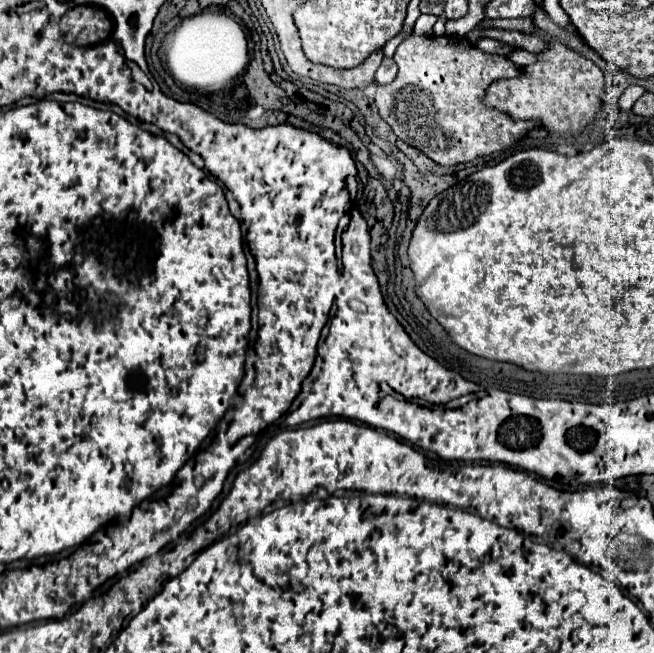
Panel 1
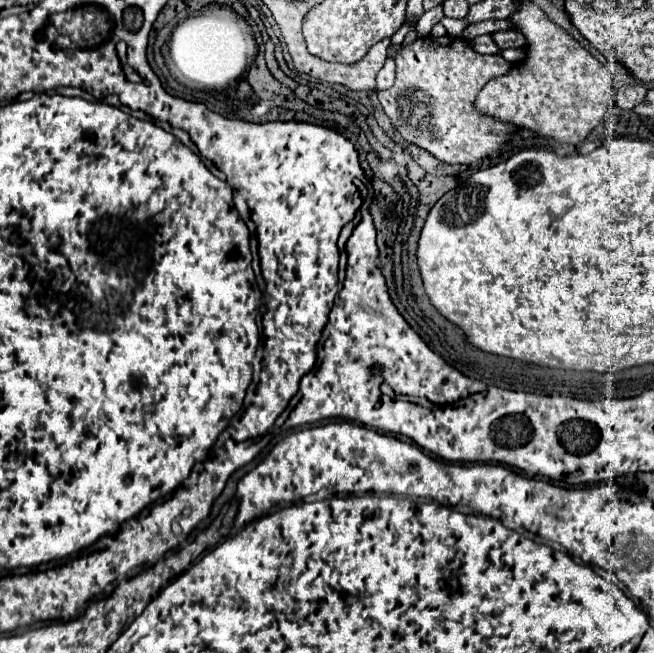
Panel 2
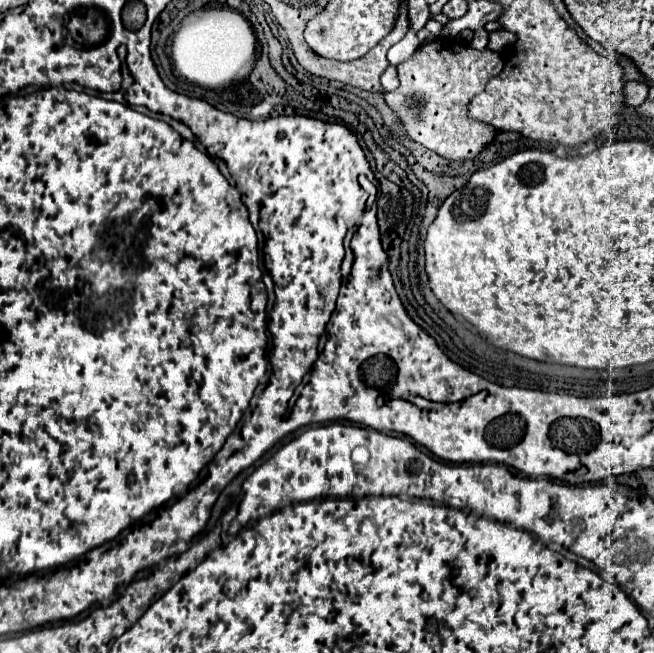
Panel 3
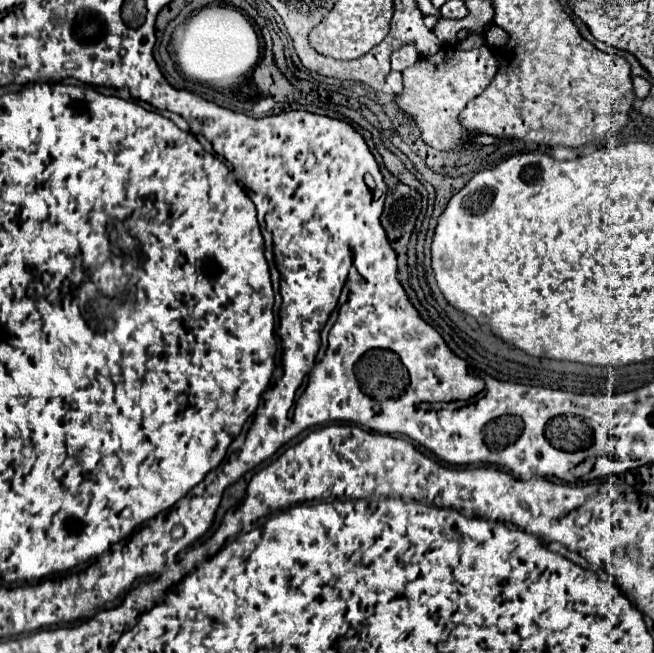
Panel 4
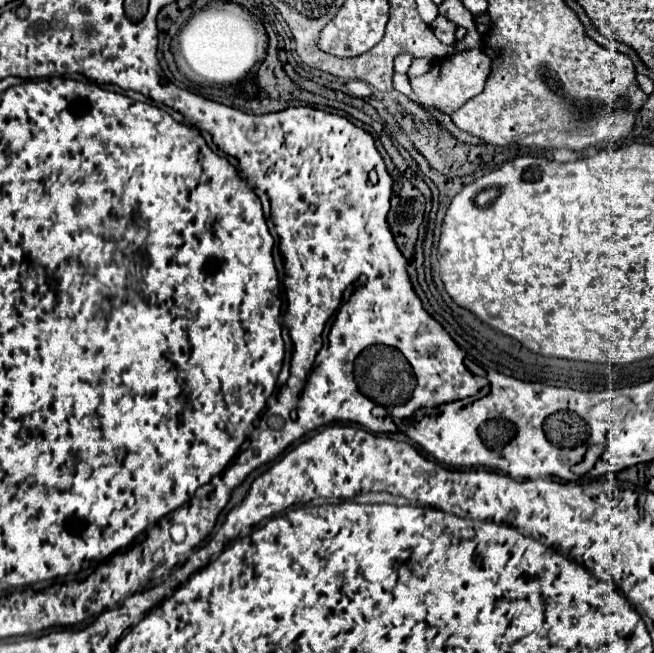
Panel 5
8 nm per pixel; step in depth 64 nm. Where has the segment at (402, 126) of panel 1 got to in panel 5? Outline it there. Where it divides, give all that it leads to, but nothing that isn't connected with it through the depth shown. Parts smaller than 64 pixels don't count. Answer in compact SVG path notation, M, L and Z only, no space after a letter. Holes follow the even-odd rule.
M464 50L452 58L432 62L432 70L428 74L410 78L410 82L412 82L414 94L418 96L420 104L424 104L428 108L440 108L446 114L452 114L452 110L456 110L460 106L460 102L470 100L484 88L488 74L490 74L488 56L484 56L482 50Z

